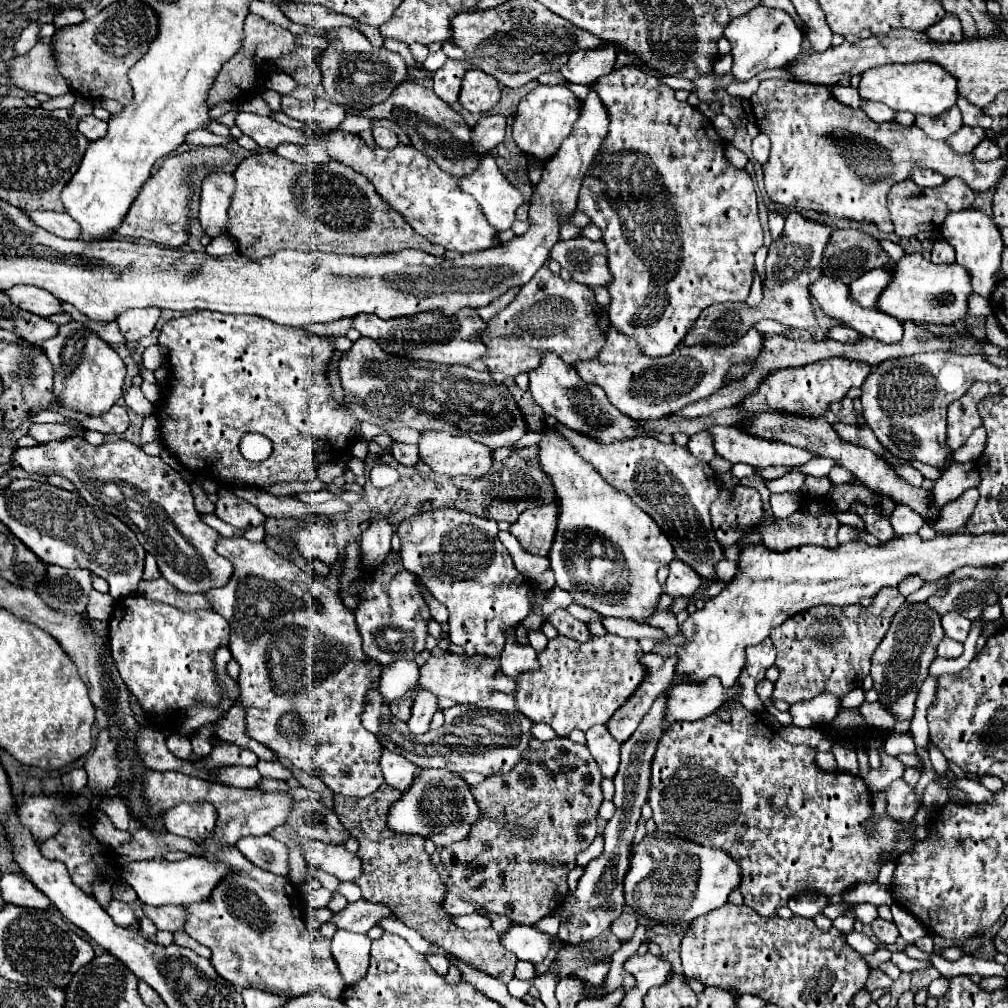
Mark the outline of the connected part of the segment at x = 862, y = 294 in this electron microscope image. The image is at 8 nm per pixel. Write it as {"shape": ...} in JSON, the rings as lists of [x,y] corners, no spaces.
{"shape":[[[890,268],[870,270],[868,274],[860,276],[858,280],[854,280],[850,284],[850,296],[852,296],[852,300],[856,300],[856,304],[860,304],[862,308],[872,308],[876,304],[878,294],[890,282],[890,276],[892,276]]]}

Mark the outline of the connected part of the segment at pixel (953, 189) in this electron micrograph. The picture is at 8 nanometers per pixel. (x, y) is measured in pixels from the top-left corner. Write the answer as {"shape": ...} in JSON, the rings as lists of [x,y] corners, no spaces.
{"shape":[[[908,178],[898,182],[890,190],[888,208],[890,208],[890,216],[894,224],[894,234],[898,238],[910,238],[910,236],[916,236],[918,232],[934,230],[934,224],[930,222],[936,222],[936,208],[954,208],[954,212],[974,208],[974,192],[960,178],[950,178],[938,188],[922,188]]]}

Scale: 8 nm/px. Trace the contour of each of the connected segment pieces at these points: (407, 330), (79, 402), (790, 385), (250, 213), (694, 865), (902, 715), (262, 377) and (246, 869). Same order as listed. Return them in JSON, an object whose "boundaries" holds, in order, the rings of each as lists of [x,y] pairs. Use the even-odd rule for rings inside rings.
{"boundaries":[[[[464,308],[464,312],[458,312],[452,318],[442,318],[432,312],[422,312],[414,320],[408,318],[392,318],[392,320],[380,320],[375,314],[360,313],[354,320],[354,328],[368,338],[374,338],[376,342],[382,340],[394,340],[394,352],[396,354],[408,354],[418,360],[430,360],[440,364],[462,364],[468,366],[474,360],[480,360],[488,348],[480,344],[480,332],[484,330],[484,320],[476,314],[474,308]]],[[[64,324],[58,334],[50,340],[42,342],[42,350],[46,352],[52,368],[54,368],[54,398],[62,408],[100,416],[108,412],[116,400],[122,396],[126,368],[120,356],[92,332],[88,332],[82,324]]],[[[824,358],[800,368],[786,368],[778,370],[770,376],[766,376],[756,390],[756,394],[748,396],[742,406],[754,414],[764,410],[784,410],[792,414],[804,414],[804,416],[824,416],[826,408],[832,402],[840,402],[848,388],[862,386],[866,376],[870,374],[870,366],[864,362],[848,360],[848,358]]],[[[258,152],[246,158],[234,172],[236,188],[228,208],[230,230],[228,234],[236,238],[238,250],[248,258],[272,256],[280,248],[300,248],[300,250],[324,250],[334,254],[354,254],[354,256],[380,256],[388,252],[398,252],[406,248],[416,248],[434,256],[442,256],[446,250],[438,244],[430,244],[414,228],[396,214],[374,190],[374,184],[352,168],[328,162],[328,164],[296,164],[274,152]]],[[[666,834],[666,842],[650,836],[650,842],[640,842],[630,854],[630,866],[624,876],[624,900],[648,920],[682,924],[726,904],[728,894],[738,884],[740,868],[726,852],[698,846],[678,836]]],[[[926,602],[920,604],[904,604],[896,616],[892,618],[892,624],[876,648],[872,656],[872,678],[874,688],[880,694],[880,704],[888,708],[898,720],[906,720],[914,716],[914,702],[918,696],[918,690],[928,676],[928,668],[936,658],[936,644],[944,638],[944,630],[940,624],[940,614],[932,612]]],[[[192,312],[188,316],[166,322],[160,330],[158,344],[168,350],[168,364],[170,364],[170,378],[168,378],[168,390],[166,390],[168,396],[164,394],[164,398],[160,400],[160,408],[164,412],[164,416],[160,420],[160,436],[162,436],[162,442],[164,442],[164,448],[172,456],[176,456],[178,462],[186,470],[190,470],[196,478],[208,478],[208,480],[212,480],[220,486],[230,486],[230,488],[232,486],[250,486],[250,488],[258,488],[258,490],[264,490],[264,488],[280,484],[280,482],[294,482],[294,480],[308,482],[308,480],[314,480],[318,476],[316,470],[318,470],[320,464],[340,462],[338,458],[342,458],[348,452],[348,446],[356,440],[356,434],[358,434],[356,432],[356,426],[358,426],[356,416],[350,414],[344,404],[340,404],[338,400],[334,400],[330,396],[332,390],[330,390],[330,384],[328,384],[326,368],[328,368],[328,362],[334,356],[334,342],[328,340],[326,336],[310,334],[304,328],[280,326],[280,324],[274,324],[270,320],[256,318],[256,316],[222,316],[218,312]],[[248,432],[258,432],[258,434],[264,434],[266,438],[272,440],[274,450],[264,462],[248,462],[240,454],[238,444],[240,444],[242,436],[248,434]]],[[[223,849],[206,858],[220,860],[236,870],[228,874],[224,884],[214,888],[212,900],[186,906],[188,918],[184,930],[212,950],[210,960],[216,972],[238,988],[258,988],[286,998],[320,992],[330,1000],[338,1000],[344,980],[336,968],[336,960],[332,960],[330,942],[314,942],[316,938],[306,928],[304,914],[294,902],[290,880],[264,872],[237,849]]]]}

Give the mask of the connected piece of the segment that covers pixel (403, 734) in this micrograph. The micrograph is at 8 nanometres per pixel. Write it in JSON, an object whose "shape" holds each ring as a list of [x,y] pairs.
{"shape":[[[378,690],[368,692],[368,706],[362,714],[362,724],[370,730],[380,744],[404,756],[412,764],[420,768],[448,768],[452,772],[480,772],[484,776],[492,776],[496,772],[504,774],[516,766],[516,760],[524,756],[524,748],[528,748],[532,736],[532,720],[528,720],[518,708],[514,694],[492,692],[484,704],[456,704],[444,712],[444,726],[438,730],[428,730],[426,734],[414,736],[410,734],[406,722],[396,720],[390,714],[384,698]]]}

